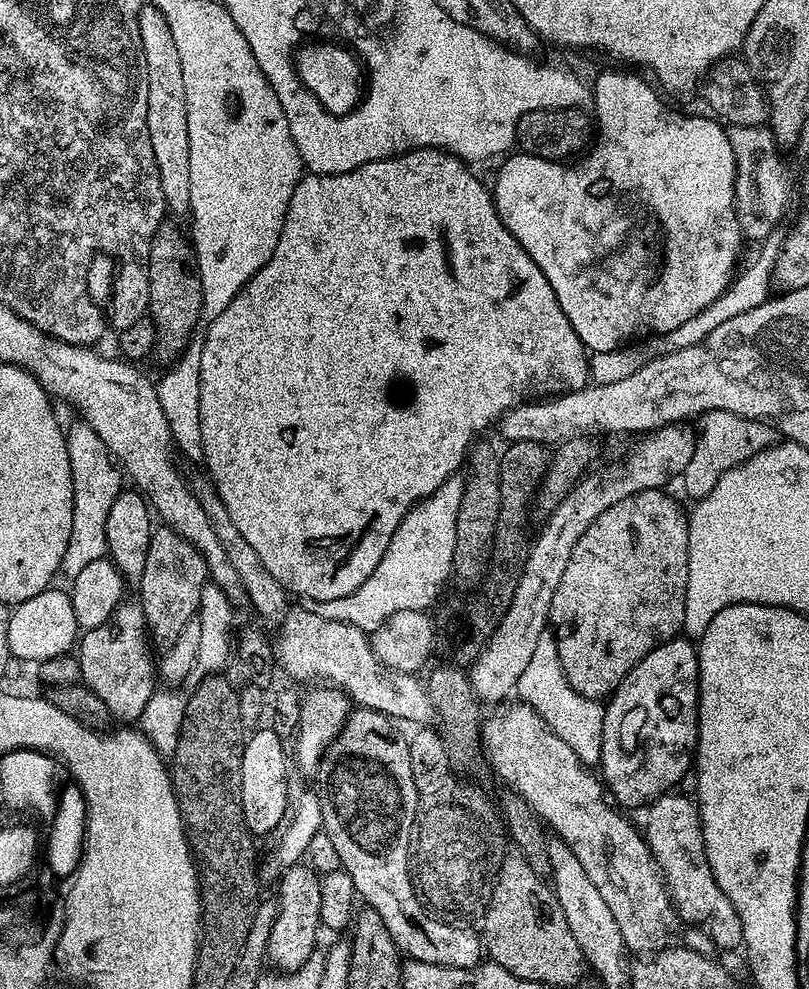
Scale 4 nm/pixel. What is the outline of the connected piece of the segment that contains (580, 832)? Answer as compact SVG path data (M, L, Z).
M512 703L503 705L505 708L501 716L496 716L493 720L485 719L482 724L482 748L486 756L488 752L493 770L512 787L509 789L514 790L515 795L522 797L536 811L537 816L550 828L552 826L556 831L553 833L566 841L570 850L574 850L574 854L578 854L578 862L582 862L586 874L590 874L590 882L598 886L598 894L602 894L603 901L610 906L610 911L621 930L624 947L629 953L655 954L673 947L682 928L682 919L676 911L664 877L661 876L660 868L652 857L645 837L639 831L636 833L615 812L617 809L610 803L605 785L588 773L591 772L589 765L580 761L578 754L574 754L574 750L570 750L570 746L566 746L566 742L562 742L562 738L558 738L558 734L554 734L550 726L546 726L543 718L529 704Z

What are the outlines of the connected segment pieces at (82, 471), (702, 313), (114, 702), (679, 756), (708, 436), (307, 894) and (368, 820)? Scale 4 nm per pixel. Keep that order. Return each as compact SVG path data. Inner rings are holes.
M83 418L77 419L77 424L67 425L66 435L74 490L74 522L70 526L70 542L60 563L60 572L71 578L78 575L84 567L90 566L90 562L105 559L108 550L106 514L110 506L114 506L114 498L122 491L122 472L102 438L98 438L98 434Z
M776 238L763 241L757 247L760 249L757 250L756 257L744 270L742 268L739 271L732 283L728 285L727 290L717 300L710 302L710 306L706 306L706 310L698 310L698 314L694 314L694 318L682 322L682 326L678 326L669 332L645 335L635 342L625 343L614 350L591 353L588 356L588 375L591 383L622 382L622 378L630 378L630 374L642 370L642 366L654 362L660 356L674 354L678 350L686 350L686 346L698 346L698 342L702 342L702 338L706 338L706 334L710 334L710 330L722 326L722 322L728 321L729 318L738 318L738 314L746 314L746 310L754 310L754 306L765 304L774 288L772 271L780 253L780 245L781 241L776 240Z
M121 603L119 614L113 614L102 626L87 629L78 640L81 681L106 702L113 717L120 722L139 721L146 702L150 702L158 688L158 668L154 658L152 662L153 649L143 615L135 603L128 603Z
M688 638L659 644L642 658L642 662L638 662L638 666L634 666L634 670L630 670L630 674L626 674L626 678L622 678L604 710L602 754L598 765L599 771L604 771L603 783L617 805L625 804L628 808L636 808L639 804L648 806L664 793L671 793L682 776L693 767L699 701L700 654L697 645Z
M706 412L699 417L698 424L700 428L698 427L694 454L682 477L684 488L692 495L693 501L710 494L710 490L714 490L714 482L718 482L722 474L726 474L734 466L746 463L754 458L754 454L772 447L778 440L778 433L771 424L762 420L751 420L733 412Z
M301 862L285 867L280 880L280 896L276 900L276 917L270 930L267 963L277 973L296 972L317 951L316 935L322 932L320 911L322 890L320 876L307 863Z
M357 707L348 713L348 720L335 740L328 745L324 758L320 761L318 795L322 806L323 831L330 838L343 871L352 879L357 897L365 905L378 910L390 938L394 938L397 948L405 957L421 960L427 964L438 964L442 968L475 968L482 960L482 940L474 931L459 928L459 923L437 918L420 903L416 889L412 887L410 871L410 849L413 847L411 823L416 820L415 808L420 802L420 791L414 786L414 770L410 770L410 750L407 739L383 716L369 708Z

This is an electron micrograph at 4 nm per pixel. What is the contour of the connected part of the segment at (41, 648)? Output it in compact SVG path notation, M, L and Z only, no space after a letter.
M50 586L45 592L34 592L26 602L15 605L8 618L8 650L20 660L39 662L46 658L63 656L73 651L78 640L78 625L74 606L67 591L59 592Z

